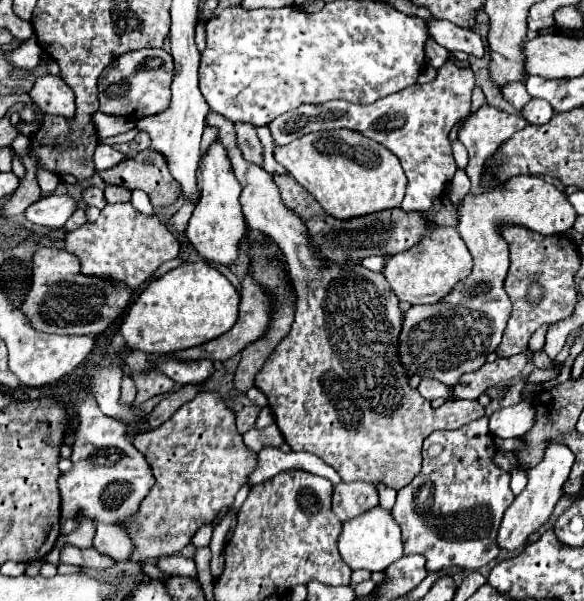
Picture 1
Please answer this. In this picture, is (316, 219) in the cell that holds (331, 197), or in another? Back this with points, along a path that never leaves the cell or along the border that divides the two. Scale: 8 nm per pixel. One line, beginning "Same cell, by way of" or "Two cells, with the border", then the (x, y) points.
Two cells, with the border (286, 174), (294, 177), (317, 200), (323, 211), (331, 217), (352, 219), (353, 217), (362, 217), (363, 215), (370, 215), (371, 213), (385, 210)

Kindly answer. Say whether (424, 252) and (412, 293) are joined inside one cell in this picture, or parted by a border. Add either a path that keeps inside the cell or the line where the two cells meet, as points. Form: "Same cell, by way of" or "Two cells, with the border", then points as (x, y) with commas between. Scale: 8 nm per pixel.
Same cell, by way of (420, 273)

